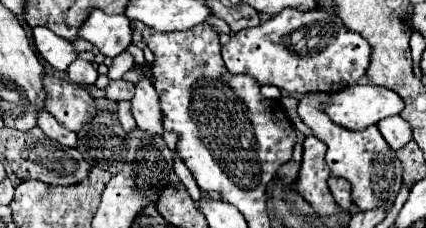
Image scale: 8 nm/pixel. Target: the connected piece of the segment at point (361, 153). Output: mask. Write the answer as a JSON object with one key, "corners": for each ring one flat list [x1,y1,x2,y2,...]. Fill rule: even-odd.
{"corners":[[309,93,305,97,301,97,299,101,299,117,313,129,315,137,321,139,329,149,327,149,327,165,331,167,333,175,337,177,345,177,349,183,351,183,351,195,353,195,353,203,359,207,359,211,371,211,371,209,379,209,379,207,387,207,387,211,391,211,389,207,393,205,399,189,401,189,401,163,397,161,397,155,395,151,387,145,387,141,381,137,379,129,373,125,373,127,367,127,363,131,347,131,339,125,335,125,321,109,319,105,327,99,329,95,327,93]]}

